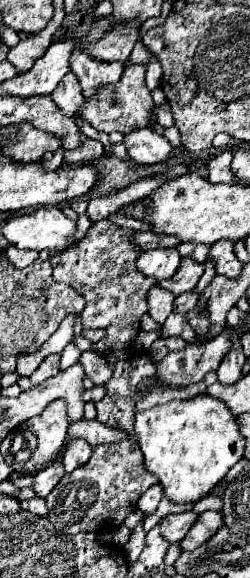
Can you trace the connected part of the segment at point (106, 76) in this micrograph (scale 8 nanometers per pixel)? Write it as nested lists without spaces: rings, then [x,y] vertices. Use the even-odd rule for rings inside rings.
[[[77,48],[71,58],[71,70],[81,82],[83,96],[91,98],[99,88],[119,82],[125,70],[125,64],[123,62],[97,62]]]

